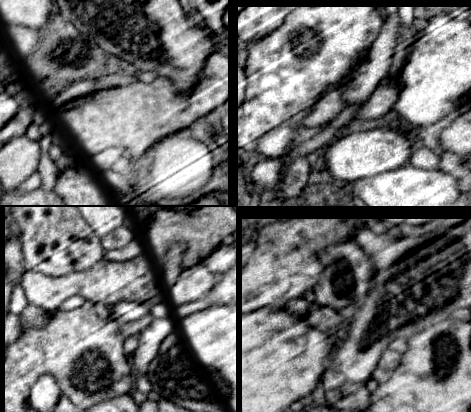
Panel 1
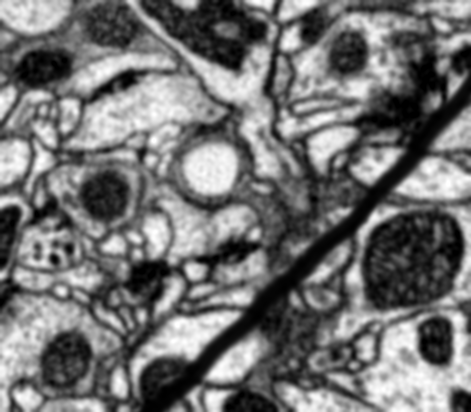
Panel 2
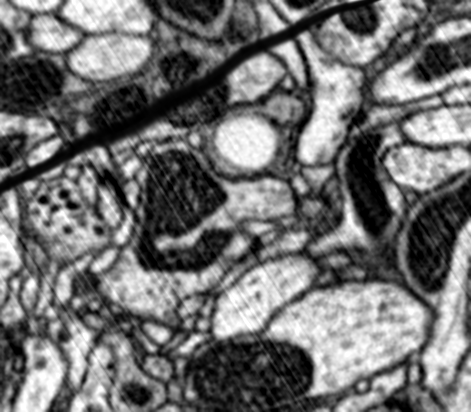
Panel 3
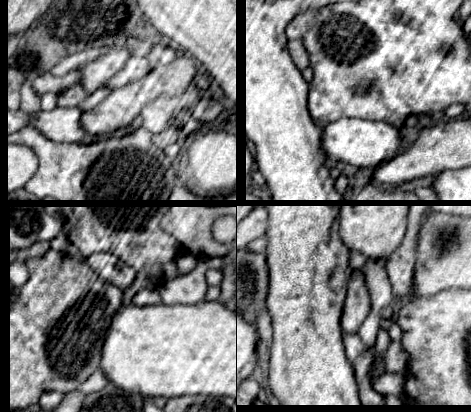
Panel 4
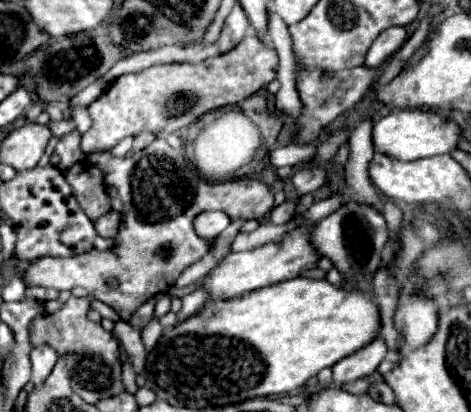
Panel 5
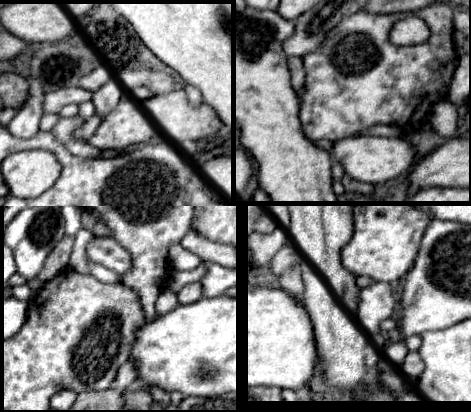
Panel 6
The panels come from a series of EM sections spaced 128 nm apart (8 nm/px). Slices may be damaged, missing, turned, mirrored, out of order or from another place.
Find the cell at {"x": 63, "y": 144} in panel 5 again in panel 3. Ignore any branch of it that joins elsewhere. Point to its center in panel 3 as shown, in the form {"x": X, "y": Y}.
{"x": 89, "y": 181}

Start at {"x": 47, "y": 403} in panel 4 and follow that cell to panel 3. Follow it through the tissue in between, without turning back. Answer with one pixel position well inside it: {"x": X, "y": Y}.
{"x": 69, "y": 331}

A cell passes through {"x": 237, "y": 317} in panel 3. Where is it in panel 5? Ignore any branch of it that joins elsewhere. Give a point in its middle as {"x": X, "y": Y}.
{"x": 240, "y": 273}

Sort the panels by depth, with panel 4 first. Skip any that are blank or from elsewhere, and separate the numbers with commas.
4, 6, 2, 1, 5, 3

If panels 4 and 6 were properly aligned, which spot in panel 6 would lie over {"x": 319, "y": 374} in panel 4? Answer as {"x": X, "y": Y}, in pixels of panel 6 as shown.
{"x": 358, "y": 373}

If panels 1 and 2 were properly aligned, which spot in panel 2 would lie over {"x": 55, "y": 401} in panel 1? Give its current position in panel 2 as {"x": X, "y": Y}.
{"x": 36, "y": 393}

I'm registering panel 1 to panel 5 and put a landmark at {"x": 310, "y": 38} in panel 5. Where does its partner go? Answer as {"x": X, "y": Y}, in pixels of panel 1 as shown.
{"x": 269, "y": 61}

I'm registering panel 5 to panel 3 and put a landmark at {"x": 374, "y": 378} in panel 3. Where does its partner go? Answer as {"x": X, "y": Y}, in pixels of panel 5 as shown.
{"x": 339, "y": 369}

